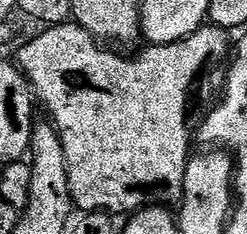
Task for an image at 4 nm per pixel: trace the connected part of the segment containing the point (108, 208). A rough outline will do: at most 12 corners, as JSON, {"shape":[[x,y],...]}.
{"shape":[[52,25],[18,64],[72,204],[184,195],[188,100],[229,34],[137,57]]}

